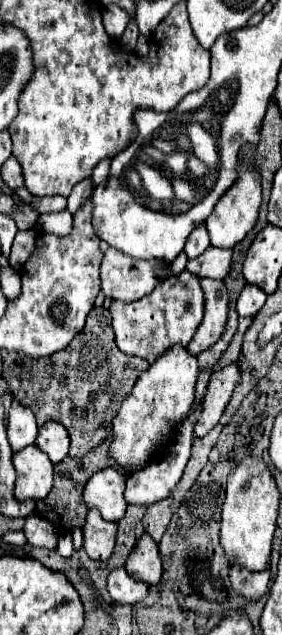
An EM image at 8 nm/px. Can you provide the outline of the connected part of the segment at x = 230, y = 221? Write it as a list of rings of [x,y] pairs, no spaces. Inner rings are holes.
[[[238,161],[238,183],[234,183],[234,187],[230,187],[230,191],[226,191],[222,199],[218,199],[214,211],[210,213],[210,219],[206,219],[210,243],[214,247],[234,247],[236,243],[240,243],[248,235],[248,231],[252,231],[252,227],[256,225],[260,205],[262,205],[262,183],[258,183],[258,169],[250,163]]]

